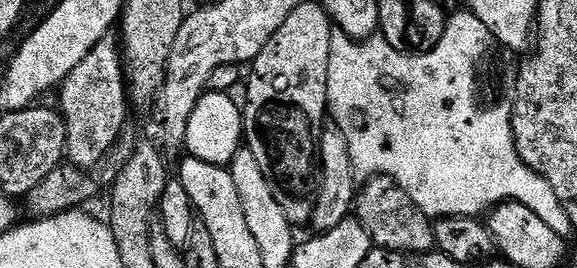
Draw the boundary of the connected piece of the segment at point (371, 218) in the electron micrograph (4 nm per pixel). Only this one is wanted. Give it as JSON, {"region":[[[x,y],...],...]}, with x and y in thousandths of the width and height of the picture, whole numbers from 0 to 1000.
{"region":[[[645,657],[631,687],[636,690],[620,705],[612,791],[626,843],[640,858],[640,888],[648,922],[672,925],[683,940],[744,940],[754,925],[754,843],[749,810],[738,806],[702,709],[674,694],[667,657]]]}

